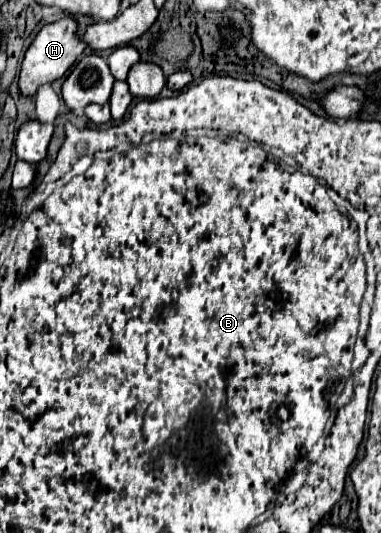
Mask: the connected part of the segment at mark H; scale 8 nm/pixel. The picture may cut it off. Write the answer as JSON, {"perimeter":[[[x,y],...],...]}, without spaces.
{"perimeter":[[[62,17],[60,21],[48,23],[44,25],[38,35],[34,37],[34,41],[30,43],[24,61],[22,61],[22,69],[20,69],[20,91],[26,97],[36,95],[38,87],[44,83],[52,83],[60,77],[64,77],[64,73],[76,63],[76,59],[82,55],[82,51],[86,49],[86,45],[78,39],[76,35],[76,21],[72,17]]]}

